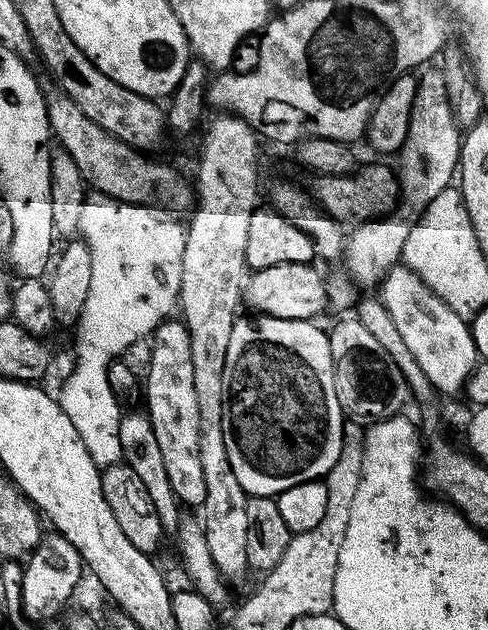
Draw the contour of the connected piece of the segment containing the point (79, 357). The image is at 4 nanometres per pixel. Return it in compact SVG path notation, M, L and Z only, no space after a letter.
M105 196L87 197L80 212L80 220L78 226L78 234L81 241L88 244L88 252L92 252L92 285L88 288L88 300L84 300L84 308L82 315L78 317L76 329L78 329L78 343L74 346L74 367L70 370L70 375L66 378L66 383L62 386L62 394L60 393L60 405L64 413L68 416L68 420L72 420L72 424L76 428L76 432L84 440L84 444L88 448L88 456L92 456L92 460L99 466L99 468L107 468L114 466L123 461L122 448L120 444L120 422L124 415L123 408L120 405L120 399L115 390L108 384L108 376L106 370L111 362L115 361L119 356L125 352L129 346L134 346L142 337L153 335L154 331L158 329L161 322L167 321L171 317L170 314L179 309L180 299L178 293L180 292L180 276L182 275L182 261L184 260L184 244L186 243L186 232L183 223L173 222L170 218L161 218L160 215L148 206L134 206L130 202L118 202L115 198L108 198Z

